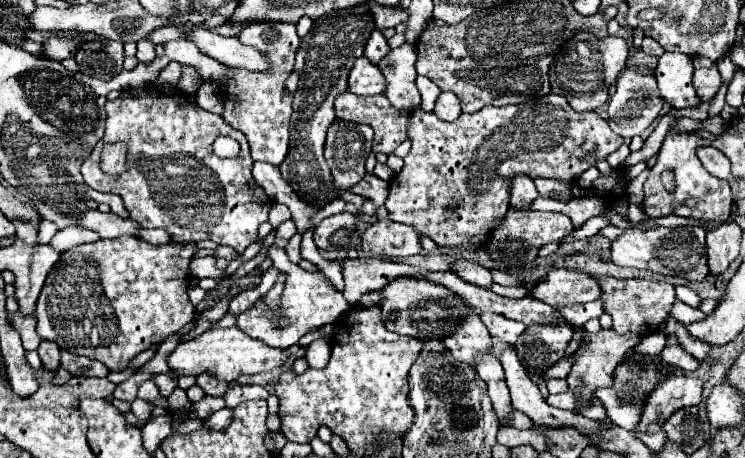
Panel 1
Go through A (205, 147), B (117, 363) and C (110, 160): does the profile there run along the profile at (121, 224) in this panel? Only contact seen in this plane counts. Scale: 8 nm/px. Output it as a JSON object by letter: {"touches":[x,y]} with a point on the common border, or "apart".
{"A":{"touches":[136,221]},"B":{"touches":[120,236]},"C":"apart"}

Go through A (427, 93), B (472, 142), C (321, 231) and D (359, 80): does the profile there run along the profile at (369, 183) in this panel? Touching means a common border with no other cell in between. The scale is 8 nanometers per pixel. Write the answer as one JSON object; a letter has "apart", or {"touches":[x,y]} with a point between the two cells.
{"A":"apart","B":{"touches":[388,193]},"C":"apart","D":"apart"}

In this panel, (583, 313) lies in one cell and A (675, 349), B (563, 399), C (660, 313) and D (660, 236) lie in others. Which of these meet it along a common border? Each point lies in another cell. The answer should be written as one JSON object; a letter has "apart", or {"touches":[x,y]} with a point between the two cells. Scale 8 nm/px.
{"A":"apart","B":"apart","C":{"touches":[601,304]},"D":"apart"}

